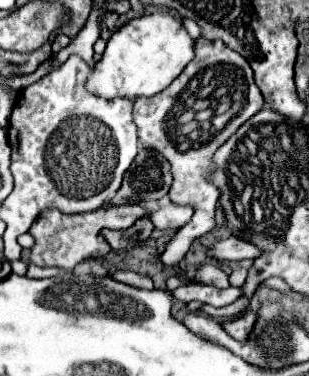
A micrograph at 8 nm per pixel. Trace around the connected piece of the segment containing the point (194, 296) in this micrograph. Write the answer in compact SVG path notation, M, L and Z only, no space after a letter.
M189 284L189 286L179 286L175 288L173 292L173 298L181 300L181 302L191 302L191 300L199 300L203 304L211 304L211 306L227 306L231 302L235 302L243 292L241 288L225 288L225 290L219 290L219 288L213 288L213 286L205 286L205 284Z

